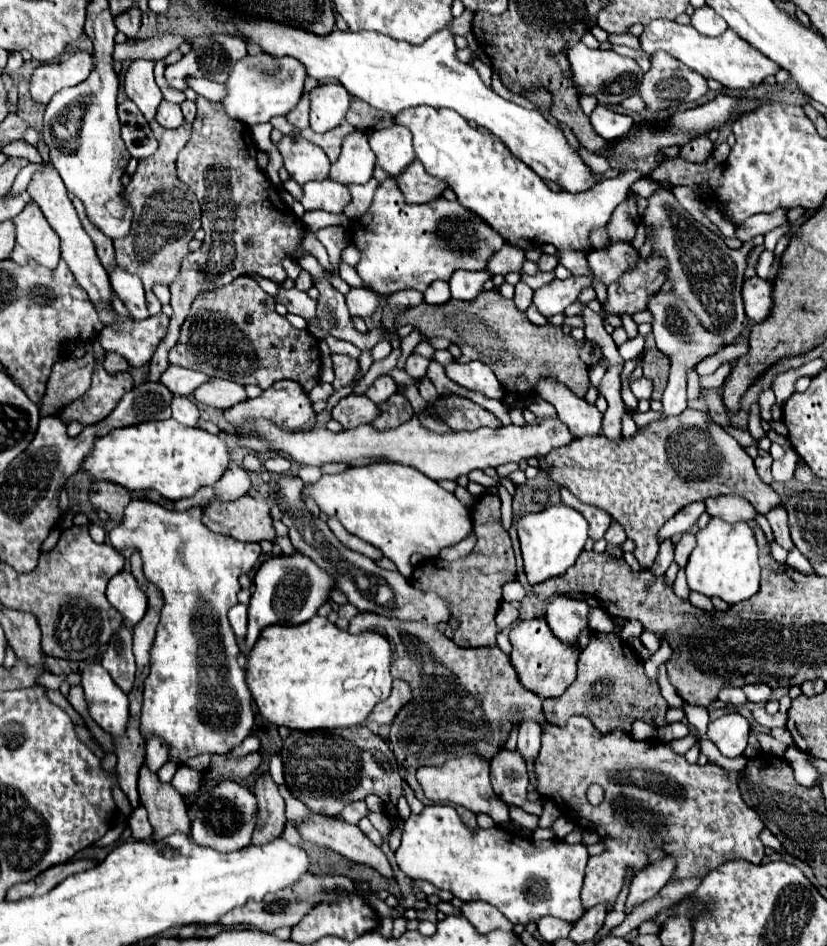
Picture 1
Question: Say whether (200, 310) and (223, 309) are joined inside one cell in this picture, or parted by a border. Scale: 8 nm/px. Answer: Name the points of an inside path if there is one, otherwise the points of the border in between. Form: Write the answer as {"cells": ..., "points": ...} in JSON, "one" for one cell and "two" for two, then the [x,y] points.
{"cells":"one","points":[[203,304]]}

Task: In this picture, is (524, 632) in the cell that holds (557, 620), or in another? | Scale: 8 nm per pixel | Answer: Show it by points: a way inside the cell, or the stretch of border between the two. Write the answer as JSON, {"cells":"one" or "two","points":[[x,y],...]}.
{"cells":"two","points":[[544,620],[553,632],[553,635],[565,645],[577,646],[582,632],[589,629]]}

